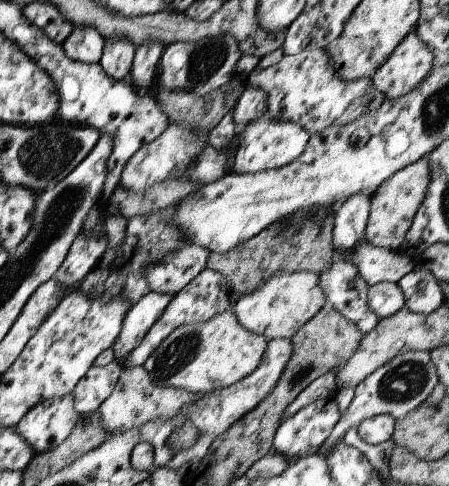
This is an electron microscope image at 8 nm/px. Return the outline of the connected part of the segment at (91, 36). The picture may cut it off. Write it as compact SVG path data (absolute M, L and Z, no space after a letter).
M76 26L62 47L71 59L98 64L104 52L104 37L90 26Z

